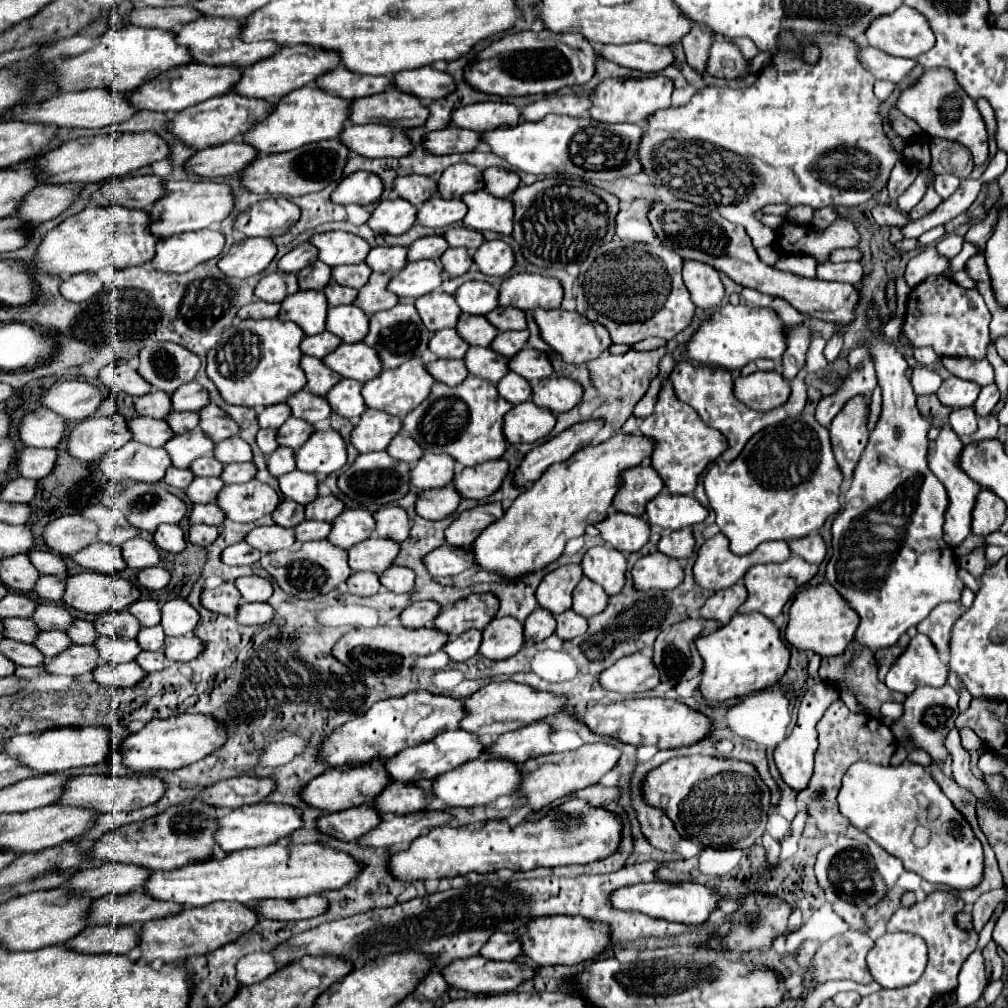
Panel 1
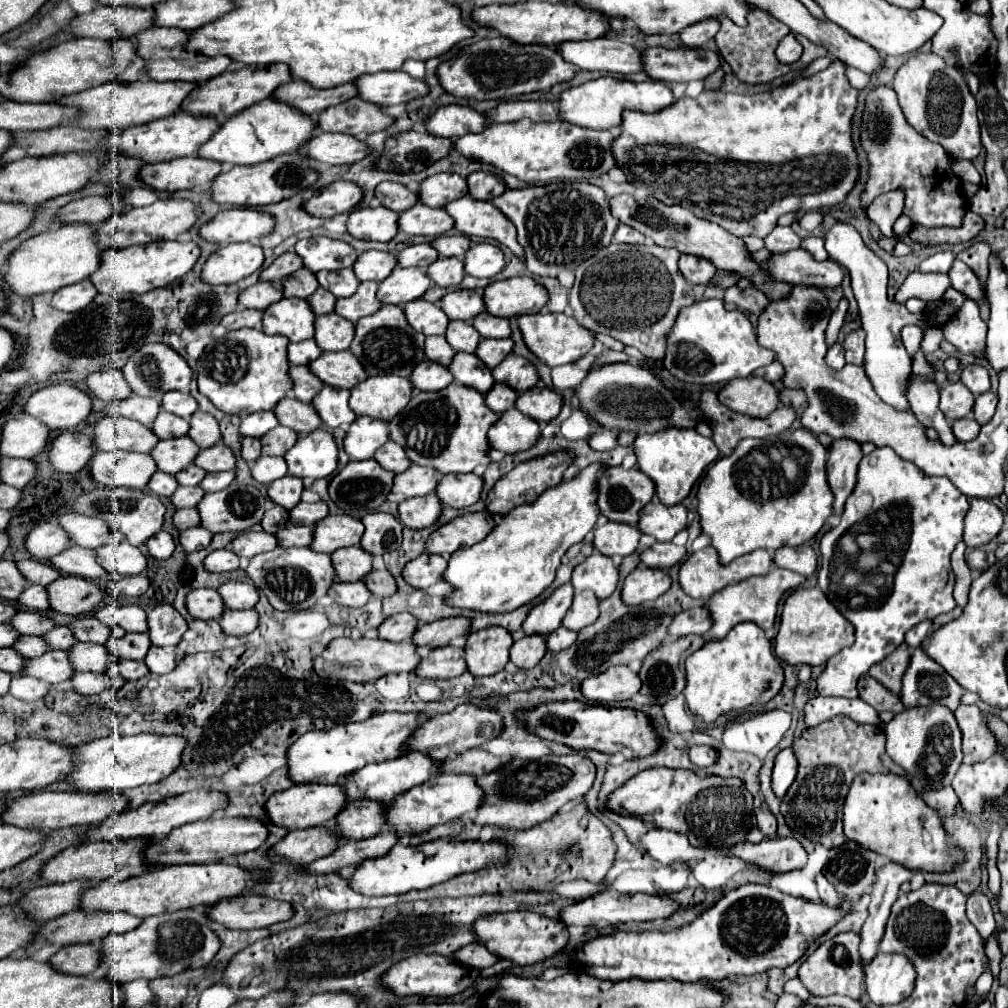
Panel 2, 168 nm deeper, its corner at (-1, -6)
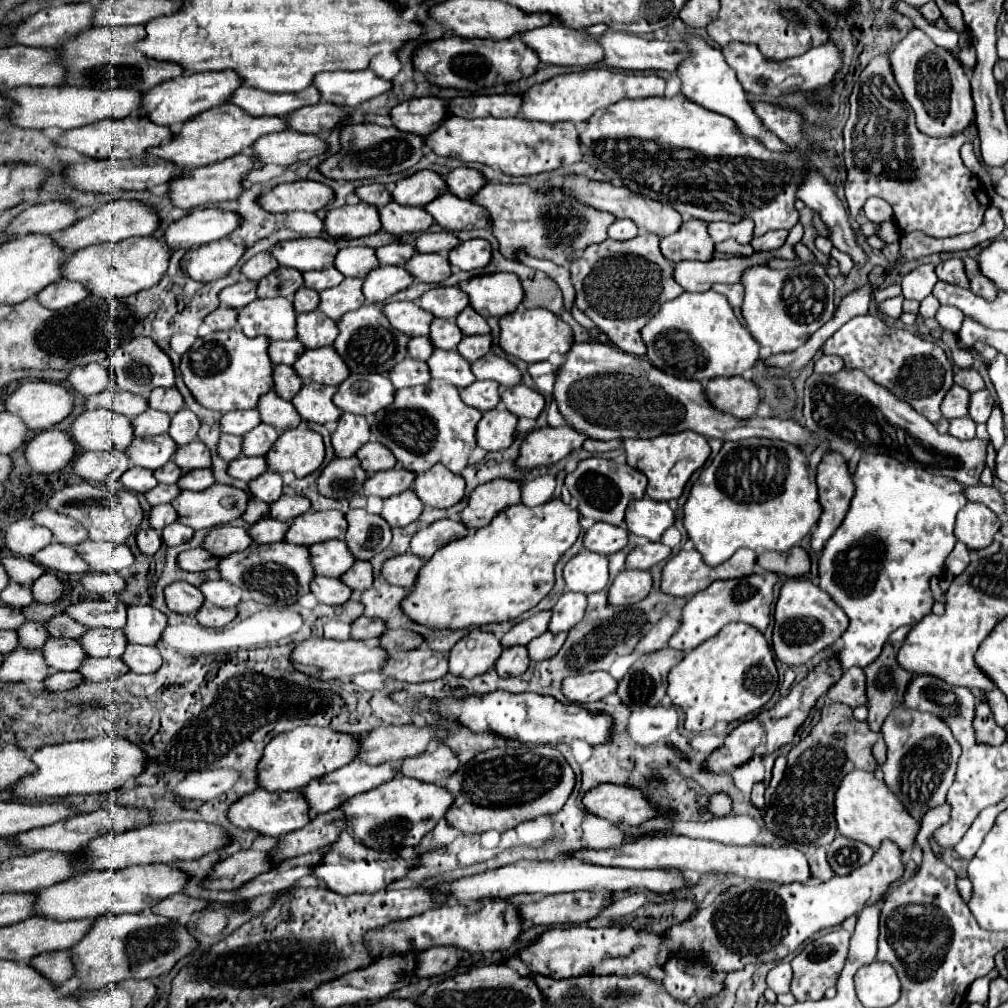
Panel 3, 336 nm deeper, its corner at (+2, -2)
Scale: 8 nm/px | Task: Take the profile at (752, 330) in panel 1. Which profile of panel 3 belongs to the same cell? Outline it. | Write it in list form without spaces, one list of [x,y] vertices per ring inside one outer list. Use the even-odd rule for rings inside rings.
[[[683,293],[661,305],[657,315],[641,329],[647,343],[647,359],[661,371],[681,379],[713,379],[743,375],[759,361],[759,345],[739,323],[727,297],[705,293]]]

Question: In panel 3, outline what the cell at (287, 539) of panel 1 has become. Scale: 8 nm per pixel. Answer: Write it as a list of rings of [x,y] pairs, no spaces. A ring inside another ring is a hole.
[[[221,525],[209,531],[203,547],[209,549],[215,557],[225,557],[237,551],[245,551],[253,545],[253,539],[245,527]]]

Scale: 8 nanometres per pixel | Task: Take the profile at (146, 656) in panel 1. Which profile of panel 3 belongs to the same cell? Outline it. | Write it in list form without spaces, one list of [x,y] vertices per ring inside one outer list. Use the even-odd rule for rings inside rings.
[[[87,657],[79,669],[85,681],[109,681],[125,675],[127,671],[129,667],[125,667],[121,659],[95,659],[95,657]]]

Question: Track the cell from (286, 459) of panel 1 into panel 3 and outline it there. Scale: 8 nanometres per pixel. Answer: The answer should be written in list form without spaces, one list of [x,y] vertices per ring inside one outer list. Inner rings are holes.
[[[241,455],[239,459],[229,463],[229,475],[237,477],[241,481],[247,481],[247,483],[257,479],[265,471],[267,471],[265,457],[247,457],[247,455]]]

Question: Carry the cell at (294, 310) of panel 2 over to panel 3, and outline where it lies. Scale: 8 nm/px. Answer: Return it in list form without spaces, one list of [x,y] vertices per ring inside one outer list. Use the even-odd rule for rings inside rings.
[[[255,299],[239,309],[237,321],[249,337],[265,335],[271,341],[297,337],[297,315],[289,299]]]

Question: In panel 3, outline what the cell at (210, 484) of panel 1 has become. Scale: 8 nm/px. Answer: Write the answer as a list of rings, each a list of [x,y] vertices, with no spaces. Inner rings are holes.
[[[157,485],[145,497],[151,505],[161,505],[161,503],[171,503],[179,493],[181,493],[181,489],[177,485]]]

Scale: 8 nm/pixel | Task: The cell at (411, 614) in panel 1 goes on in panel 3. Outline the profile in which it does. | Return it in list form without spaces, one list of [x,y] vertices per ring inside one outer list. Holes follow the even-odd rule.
[[[359,617],[353,623],[353,639],[361,639],[367,643],[377,643],[377,635],[381,635],[381,631],[385,631],[385,621],[383,619],[369,619],[369,617]]]

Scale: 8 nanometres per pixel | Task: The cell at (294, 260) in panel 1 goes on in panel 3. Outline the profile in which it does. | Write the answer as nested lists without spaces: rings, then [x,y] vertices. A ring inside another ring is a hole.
[[[259,253],[259,255],[251,257],[251,259],[241,267],[241,271],[243,271],[245,277],[249,277],[249,279],[253,279],[253,281],[259,281],[259,279],[263,279],[265,275],[269,275],[269,271],[275,271],[277,267],[279,267],[277,259],[273,259],[269,253]]]

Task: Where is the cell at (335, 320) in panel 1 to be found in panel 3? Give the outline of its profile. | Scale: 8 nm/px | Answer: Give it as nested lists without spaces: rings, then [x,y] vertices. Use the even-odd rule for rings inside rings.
[[[321,311],[301,313],[297,317],[297,339],[305,349],[333,345],[333,339],[337,339],[337,321],[321,315]]]

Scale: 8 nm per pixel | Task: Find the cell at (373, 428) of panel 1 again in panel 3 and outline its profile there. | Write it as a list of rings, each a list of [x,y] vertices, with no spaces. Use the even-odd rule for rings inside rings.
[[[343,413],[335,433],[331,435],[337,457],[353,457],[365,443],[369,443],[369,421],[361,415]]]

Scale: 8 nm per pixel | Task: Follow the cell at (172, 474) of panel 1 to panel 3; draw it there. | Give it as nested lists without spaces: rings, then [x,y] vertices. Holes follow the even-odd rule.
[[[131,467],[121,477],[121,485],[129,491],[145,493],[145,491],[151,491],[153,487],[157,487],[157,479],[153,479],[153,471],[145,469],[145,467]]]

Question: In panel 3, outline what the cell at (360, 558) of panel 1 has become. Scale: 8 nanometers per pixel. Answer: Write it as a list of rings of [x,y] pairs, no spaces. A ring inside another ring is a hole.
[[[331,539],[327,543],[315,543],[307,547],[315,567],[315,575],[341,577],[355,563],[351,551],[345,547],[343,539]]]

